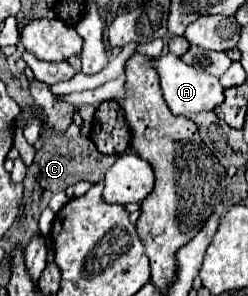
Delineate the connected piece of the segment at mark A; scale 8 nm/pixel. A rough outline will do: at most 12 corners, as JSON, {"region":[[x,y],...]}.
{"region":[[177,55],[155,59],[173,115],[213,111],[223,103],[217,77]]}

